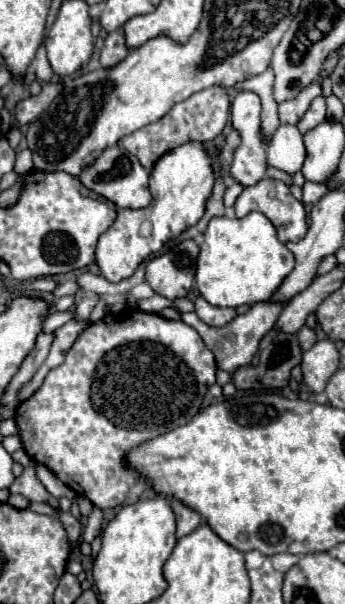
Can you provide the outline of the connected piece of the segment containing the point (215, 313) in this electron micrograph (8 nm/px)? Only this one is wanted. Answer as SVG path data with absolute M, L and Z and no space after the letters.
M198 296L194 304L196 304L196 314L208 326L218 326L218 328L226 326L236 316L234 308L216 308L216 306L210 306L202 296Z

